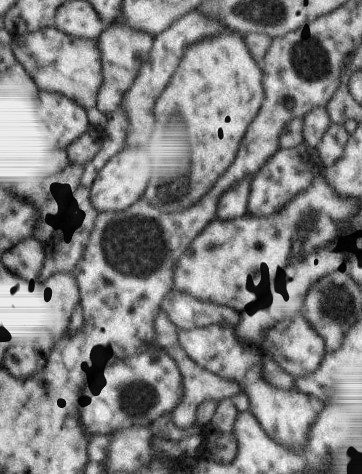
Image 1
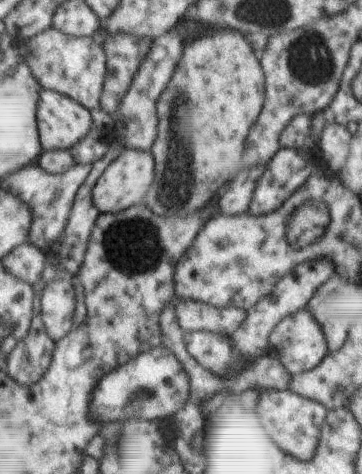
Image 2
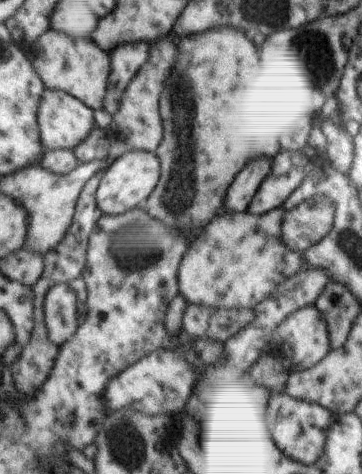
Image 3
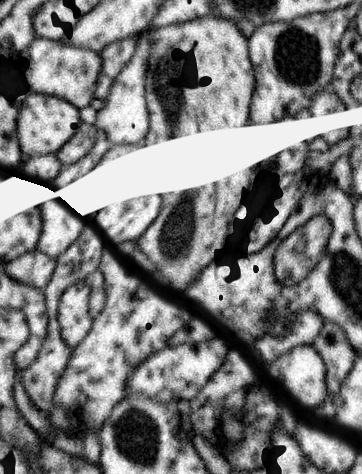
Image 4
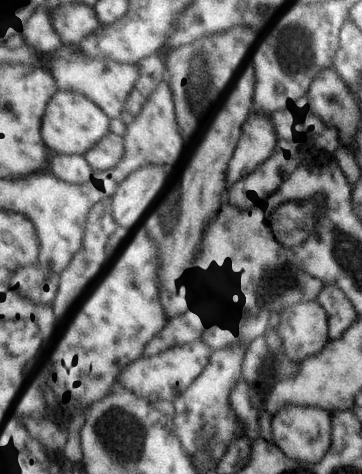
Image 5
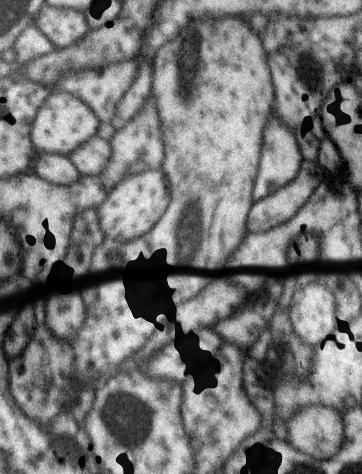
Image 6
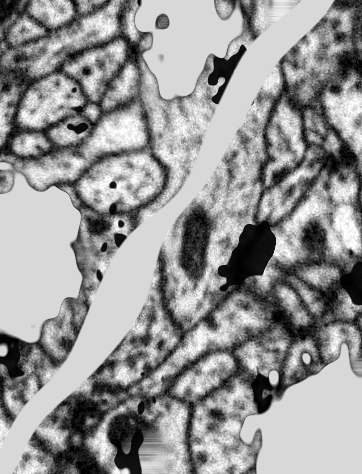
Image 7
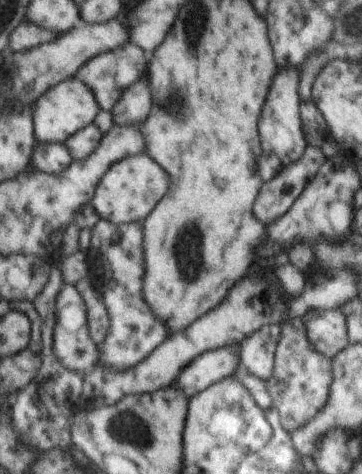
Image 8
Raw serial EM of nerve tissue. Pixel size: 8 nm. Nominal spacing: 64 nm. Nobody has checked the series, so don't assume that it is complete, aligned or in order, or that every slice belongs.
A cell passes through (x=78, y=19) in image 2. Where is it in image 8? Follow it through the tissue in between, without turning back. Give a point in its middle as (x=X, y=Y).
(x=56, y=11)

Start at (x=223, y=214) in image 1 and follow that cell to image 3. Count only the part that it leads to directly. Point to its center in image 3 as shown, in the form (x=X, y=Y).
(x=251, y=180)

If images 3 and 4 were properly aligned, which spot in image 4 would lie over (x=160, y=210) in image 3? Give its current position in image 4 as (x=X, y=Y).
(x=154, y=241)

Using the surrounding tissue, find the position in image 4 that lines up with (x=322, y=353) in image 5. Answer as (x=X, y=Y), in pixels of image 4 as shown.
(x=324, y=406)

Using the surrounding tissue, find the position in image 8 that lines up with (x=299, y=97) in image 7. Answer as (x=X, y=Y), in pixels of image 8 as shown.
(x=292, y=92)

